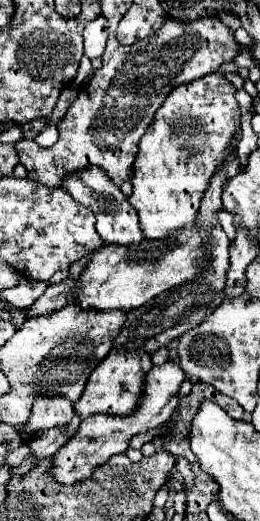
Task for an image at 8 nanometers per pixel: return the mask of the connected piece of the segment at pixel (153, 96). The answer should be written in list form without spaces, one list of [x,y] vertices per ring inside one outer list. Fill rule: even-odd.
[[[216,17],[194,21],[192,25],[170,19],[154,35],[132,47],[124,47],[116,37],[108,37],[102,55],[104,65],[94,71],[94,77],[84,87],[88,95],[78,95],[66,117],[60,121],[58,143],[48,149],[36,147],[34,151],[30,151],[30,143],[24,143],[24,139],[16,143],[20,163],[28,169],[28,179],[46,187],[60,187],[64,175],[84,169],[86,165],[98,165],[106,169],[116,185],[122,185],[132,175],[138,141],[166,95],[182,83],[218,71],[218,67],[236,57],[236,53],[238,43],[234,41],[234,31]]]

